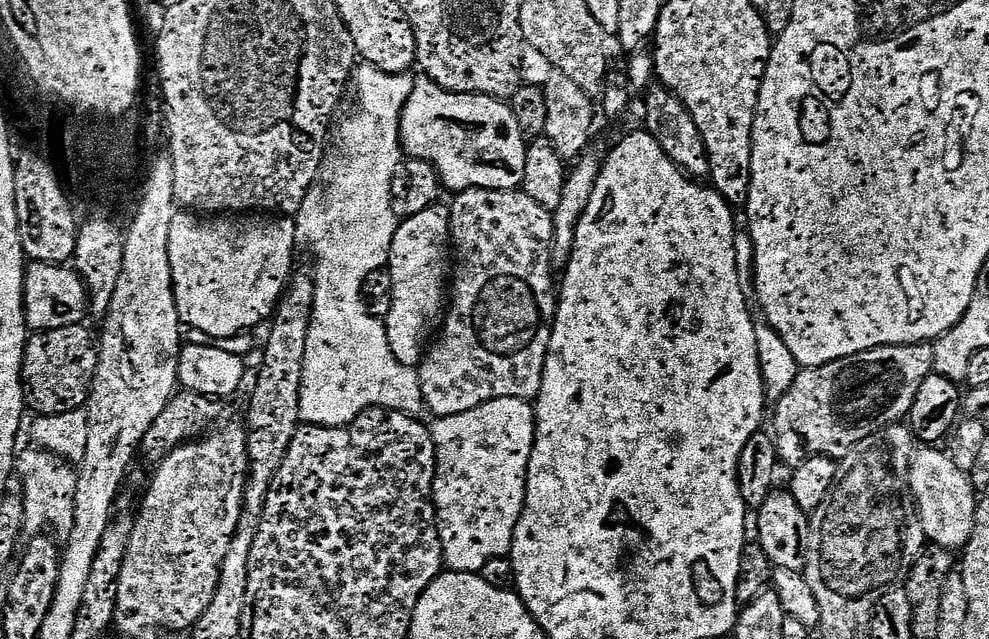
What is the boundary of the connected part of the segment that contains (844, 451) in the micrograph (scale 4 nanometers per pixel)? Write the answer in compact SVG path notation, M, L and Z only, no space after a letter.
M931 343L875 348L849 360L801 370L791 391L777 401L774 443L779 459L795 466L811 456L851 457L864 441L907 417L922 382L933 372Z

